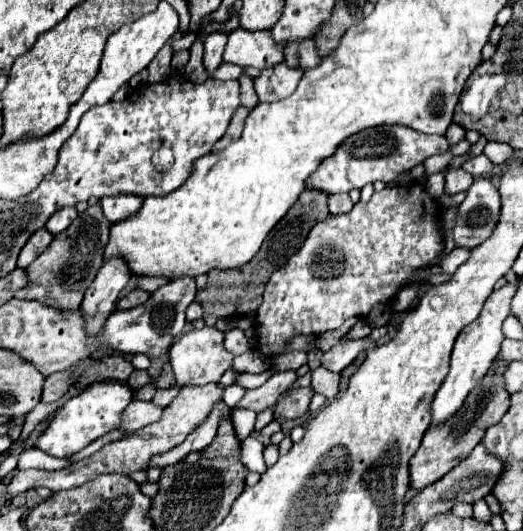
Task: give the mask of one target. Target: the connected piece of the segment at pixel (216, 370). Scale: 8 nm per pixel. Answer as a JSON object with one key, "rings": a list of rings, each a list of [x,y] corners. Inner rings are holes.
{"rings":[[[215,327],[191,329],[177,339],[169,351],[169,363],[175,373],[175,387],[185,385],[207,385],[211,381],[219,381],[221,375],[231,369],[233,355],[223,347],[223,333]]]}

